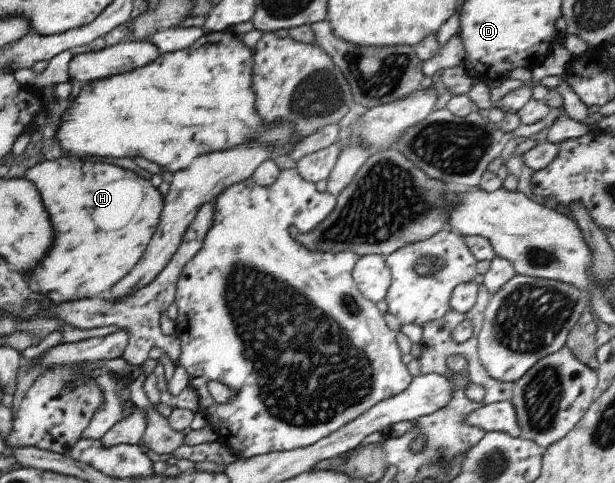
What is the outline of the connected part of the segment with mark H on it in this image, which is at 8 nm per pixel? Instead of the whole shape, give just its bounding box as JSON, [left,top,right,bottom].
[21,156,164,305]

